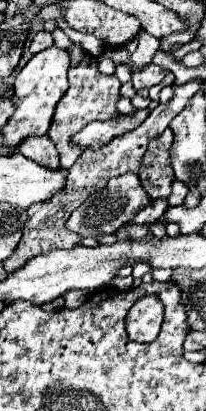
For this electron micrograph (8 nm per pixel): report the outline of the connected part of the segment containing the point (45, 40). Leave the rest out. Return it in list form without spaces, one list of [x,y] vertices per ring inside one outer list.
[[[39,31],[39,33],[35,35],[35,39],[31,41],[31,53],[39,53],[39,51],[51,47],[51,45],[53,45],[53,37],[51,37],[51,33]]]

